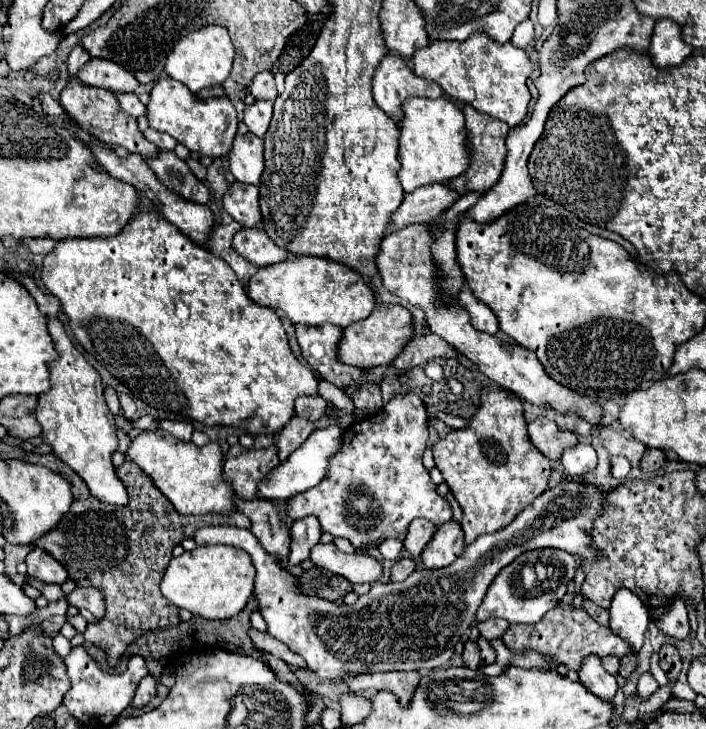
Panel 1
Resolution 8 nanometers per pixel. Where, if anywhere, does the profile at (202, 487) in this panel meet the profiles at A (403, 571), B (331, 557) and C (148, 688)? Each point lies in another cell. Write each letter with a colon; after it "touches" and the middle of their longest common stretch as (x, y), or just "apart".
A: apart
B: apart
C: apart

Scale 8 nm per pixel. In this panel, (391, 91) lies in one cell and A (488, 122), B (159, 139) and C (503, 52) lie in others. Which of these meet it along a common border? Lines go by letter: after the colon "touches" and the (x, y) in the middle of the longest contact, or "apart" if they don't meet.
A: apart
B: apart
C: touches (426, 78)

